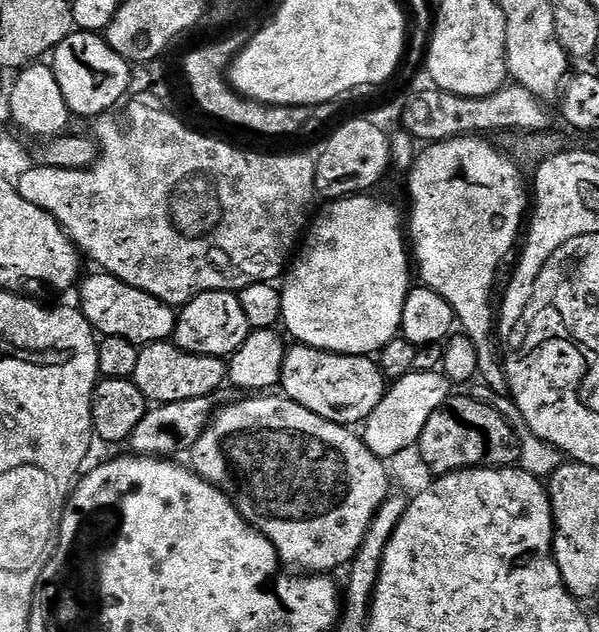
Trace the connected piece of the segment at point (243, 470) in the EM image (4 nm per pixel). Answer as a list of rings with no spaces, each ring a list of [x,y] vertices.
[[[258,394],[253,398],[244,399],[246,400],[240,404],[228,405],[223,412],[221,409],[215,415],[210,425],[204,430],[204,434],[200,434],[194,447],[189,449],[188,457],[190,456],[191,460],[189,463],[198,475],[203,476],[209,484],[216,485],[219,490],[229,496],[231,503],[234,504],[234,509],[251,526],[262,532],[264,538],[271,540],[278,552],[278,559],[287,569],[297,570],[302,574],[330,574],[333,573],[333,568],[345,569],[349,565],[350,559],[357,554],[360,542],[364,542],[364,534],[368,534],[368,526],[372,522],[376,510],[386,501],[386,497],[391,495],[392,477],[387,472],[387,465],[376,454],[372,454],[357,431],[351,430],[344,424],[328,422],[324,418],[320,418],[320,414],[312,414],[312,410],[304,410],[304,406],[287,400],[285,395]]]

